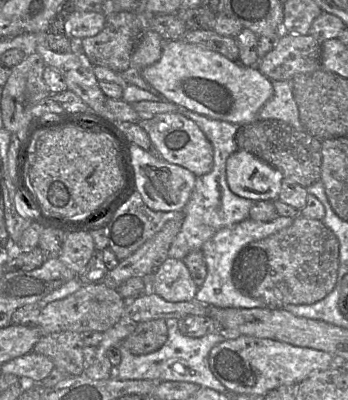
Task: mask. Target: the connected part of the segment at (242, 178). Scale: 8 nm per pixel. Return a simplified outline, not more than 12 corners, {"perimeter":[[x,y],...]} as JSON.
{"perimeter":[[238,149],[227,158],[226,180],[237,196],[278,199],[283,176]]}

